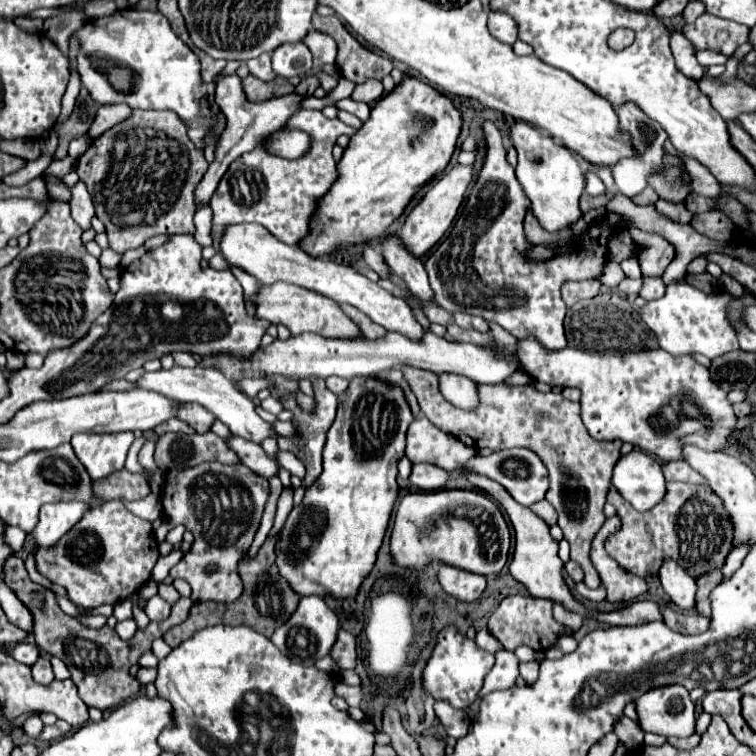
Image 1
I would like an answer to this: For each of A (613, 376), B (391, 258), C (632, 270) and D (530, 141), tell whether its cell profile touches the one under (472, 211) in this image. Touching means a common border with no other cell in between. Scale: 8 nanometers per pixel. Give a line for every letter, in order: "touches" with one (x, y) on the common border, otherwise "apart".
A: touches (540, 342)
B: touches (428, 281)
C: touches (639, 265)
D: touches (522, 188)

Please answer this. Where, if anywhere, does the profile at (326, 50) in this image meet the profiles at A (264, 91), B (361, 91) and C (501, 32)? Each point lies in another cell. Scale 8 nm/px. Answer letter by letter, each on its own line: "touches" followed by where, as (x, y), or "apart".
A: apart
B: apart
C: apart

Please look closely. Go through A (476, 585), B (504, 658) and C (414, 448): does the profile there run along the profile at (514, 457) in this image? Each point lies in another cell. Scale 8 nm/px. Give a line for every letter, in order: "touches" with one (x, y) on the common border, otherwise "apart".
A: apart
B: apart
C: touches (468, 459)

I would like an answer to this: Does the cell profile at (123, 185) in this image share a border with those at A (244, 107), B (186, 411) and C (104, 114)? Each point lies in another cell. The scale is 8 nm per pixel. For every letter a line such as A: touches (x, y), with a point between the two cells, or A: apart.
A: touches (196, 186)
B: apart
C: touches (114, 126)

